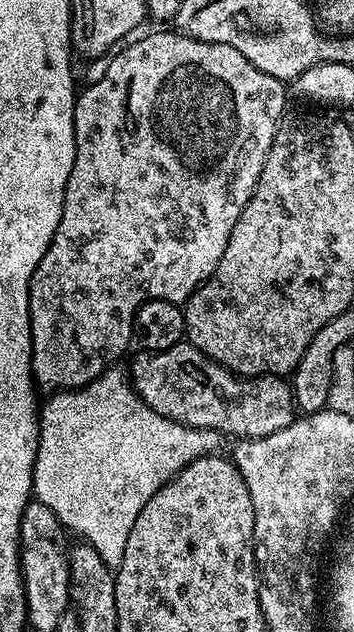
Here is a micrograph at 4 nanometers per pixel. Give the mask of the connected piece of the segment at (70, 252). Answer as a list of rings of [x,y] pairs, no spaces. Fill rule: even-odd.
[[[173,32],[152,33],[141,41],[133,40],[128,43],[133,45],[125,44],[115,54],[117,57],[109,63],[108,70],[85,93],[83,90],[76,98],[76,154],[70,179],[66,183],[62,219],[58,223],[58,231],[54,231],[54,239],[46,255],[34,271],[28,288],[32,380],[41,390],[44,388],[52,389],[48,391],[71,391],[82,389],[95,381],[104,374],[105,369],[119,362],[116,360],[127,351],[128,344],[133,344],[132,321],[136,318],[137,309],[143,307],[147,301],[183,303],[200,286],[201,281],[206,280],[216,270],[222,259],[222,251],[234,231],[234,223],[238,223],[246,203],[256,190],[262,167],[266,163],[266,155],[274,143],[276,128],[280,126],[280,118],[286,112],[285,82],[264,74],[233,47],[222,43],[198,41],[193,37]]]

